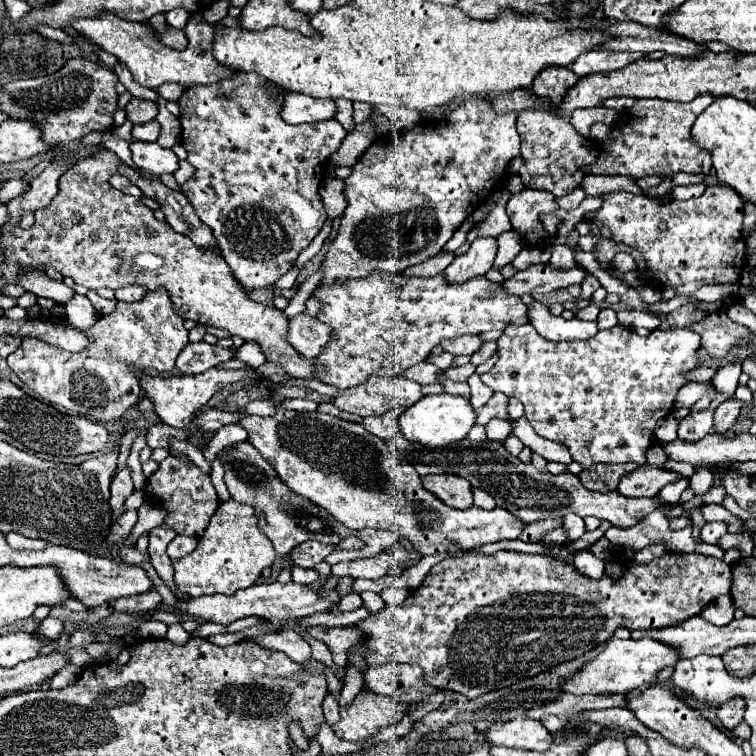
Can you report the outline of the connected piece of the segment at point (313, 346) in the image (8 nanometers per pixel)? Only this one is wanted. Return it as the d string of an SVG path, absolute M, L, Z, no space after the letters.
M298 314L288 318L286 340L302 358L310 360L316 358L322 352L322 346L330 340L330 328L312 316Z

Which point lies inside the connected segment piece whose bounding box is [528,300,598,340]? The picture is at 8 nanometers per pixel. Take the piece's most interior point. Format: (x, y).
(552, 327)

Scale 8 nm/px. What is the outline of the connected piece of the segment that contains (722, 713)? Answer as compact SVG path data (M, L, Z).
M732 698L730 702L726 702L726 704L722 704L720 708L718 708L718 718L720 718L720 722L722 722L722 726L726 728L726 730L734 730L744 718L744 710L746 710L746 702L744 702L744 698Z

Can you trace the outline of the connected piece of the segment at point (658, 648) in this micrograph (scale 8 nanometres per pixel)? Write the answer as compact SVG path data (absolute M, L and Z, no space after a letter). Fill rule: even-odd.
M610 638L606 642L604 652L600 652L594 660L586 662L572 678L564 680L558 690L560 692L570 692L576 696L584 694L626 694L634 688L646 688L656 680L656 674L666 668L674 666L678 662L678 656L674 654L672 646L664 646L658 640L652 638L642 638L642 640L620 640L620 638Z

